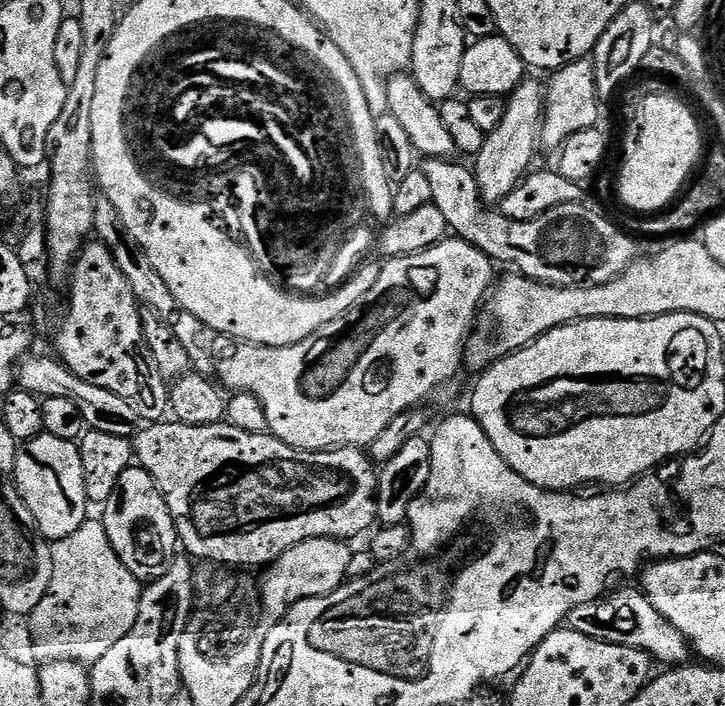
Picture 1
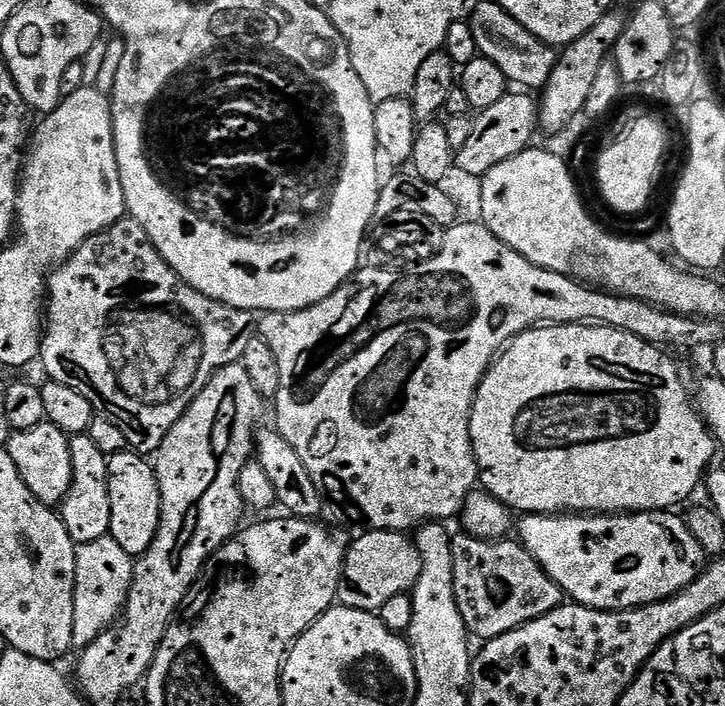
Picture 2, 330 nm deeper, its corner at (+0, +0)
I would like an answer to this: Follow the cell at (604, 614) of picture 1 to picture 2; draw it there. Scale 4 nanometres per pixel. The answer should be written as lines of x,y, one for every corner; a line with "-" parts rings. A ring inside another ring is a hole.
459,535
452,536
456,601
473,637
481,636
481,641
487,642
534,618
542,618
542,614
550,614
550,610
565,603
558,582
544,572
519,539
482,540
478,536

